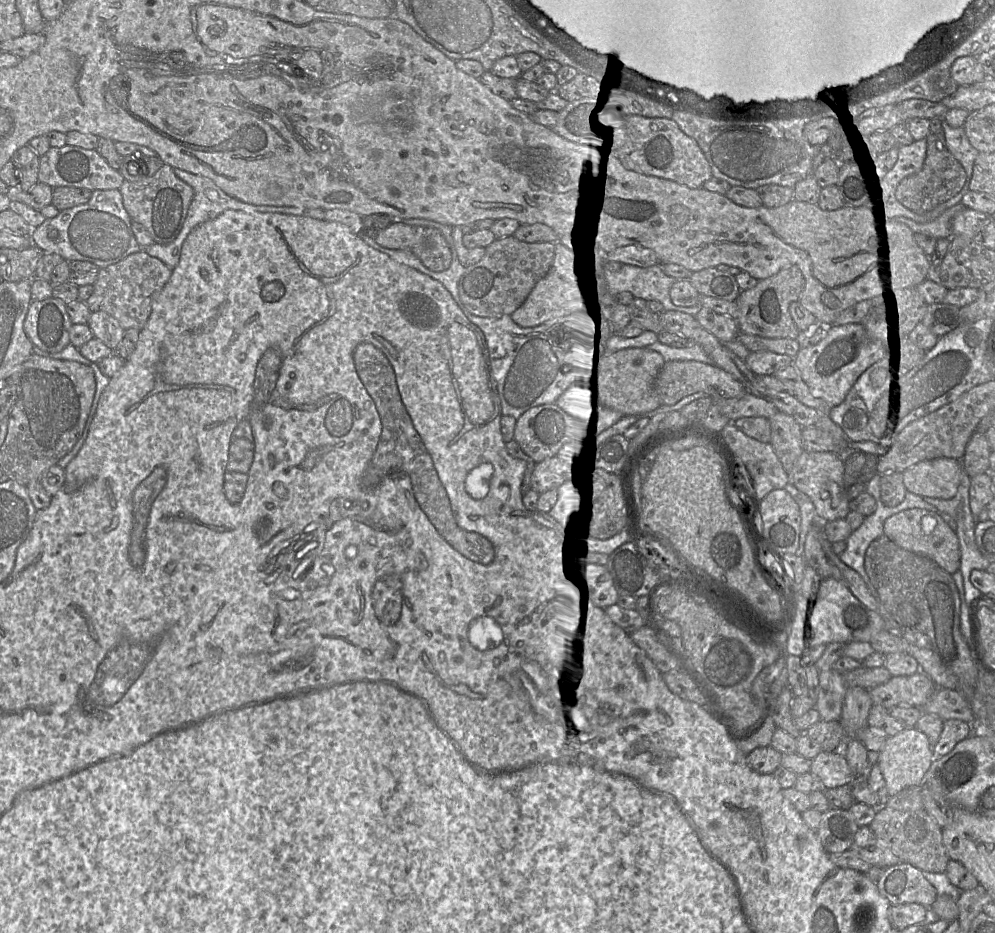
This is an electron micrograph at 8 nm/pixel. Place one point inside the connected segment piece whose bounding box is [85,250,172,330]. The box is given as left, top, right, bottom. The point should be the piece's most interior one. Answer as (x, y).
(126, 290)

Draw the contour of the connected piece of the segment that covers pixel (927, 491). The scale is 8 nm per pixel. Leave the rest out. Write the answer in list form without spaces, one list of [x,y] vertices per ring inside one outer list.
[[[946,457],[921,461],[903,472],[909,492],[941,499],[952,499],[957,494],[964,474],[962,459]]]

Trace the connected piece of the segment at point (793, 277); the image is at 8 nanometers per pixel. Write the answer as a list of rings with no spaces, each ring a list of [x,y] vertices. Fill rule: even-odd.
[[[792,265],[759,280],[754,288],[743,291],[736,301],[739,307],[737,323],[740,332],[758,337],[796,339],[799,330],[790,314],[790,304],[799,301],[804,285],[801,270]]]

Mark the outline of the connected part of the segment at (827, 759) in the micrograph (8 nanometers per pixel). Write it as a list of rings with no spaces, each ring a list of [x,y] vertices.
[[[842,751],[819,753],[812,760],[811,773],[818,777],[827,789],[850,784],[857,778]]]

